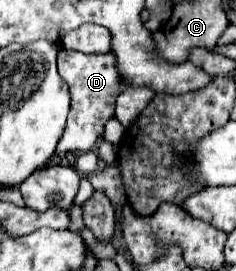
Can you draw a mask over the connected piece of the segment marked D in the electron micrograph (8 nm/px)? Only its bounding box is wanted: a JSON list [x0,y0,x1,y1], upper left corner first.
[56,48,127,153]

